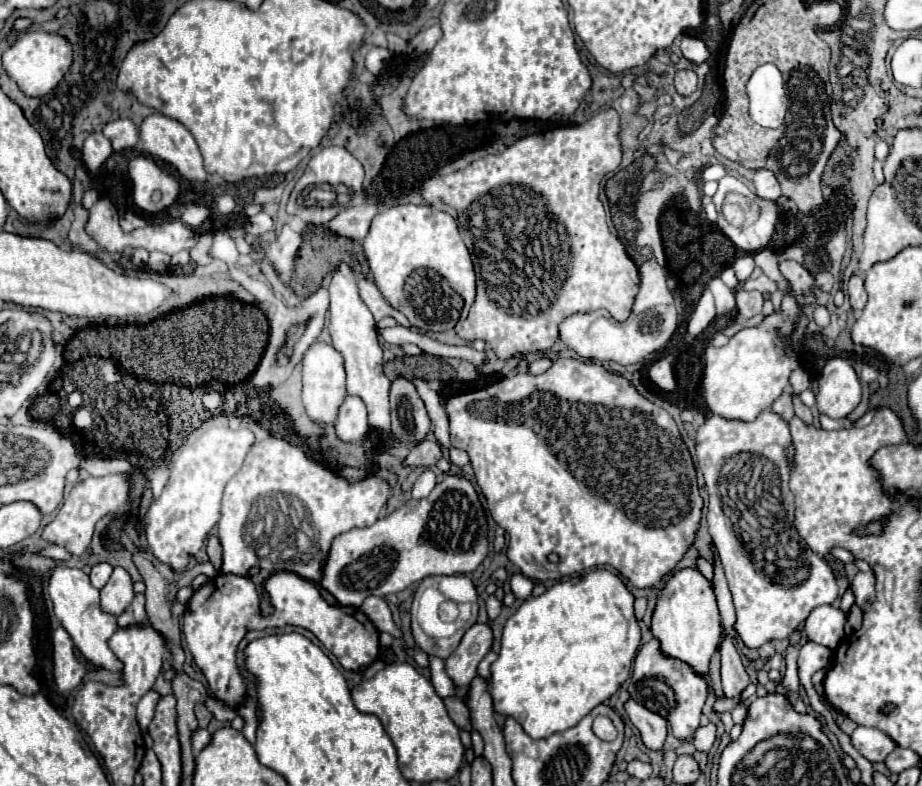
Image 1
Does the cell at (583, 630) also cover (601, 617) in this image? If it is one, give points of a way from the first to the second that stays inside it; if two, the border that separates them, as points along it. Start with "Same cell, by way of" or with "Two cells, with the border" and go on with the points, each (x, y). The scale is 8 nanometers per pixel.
Same cell, by way of (594, 629)

